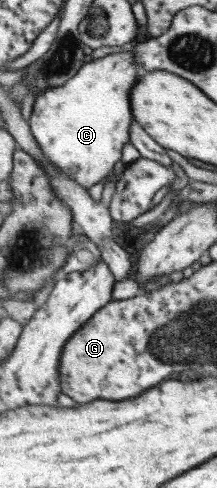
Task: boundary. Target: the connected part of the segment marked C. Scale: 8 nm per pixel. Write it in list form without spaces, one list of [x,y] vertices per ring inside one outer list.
[[[133,51],[107,54],[89,62],[84,62],[72,77],[55,88],[43,89],[33,103],[29,116],[29,128],[40,153],[46,159],[87,190],[91,185],[112,176],[114,164],[120,160],[122,146],[128,143],[128,131],[133,117],[129,104],[129,91],[137,81],[141,69],[135,64]]]

